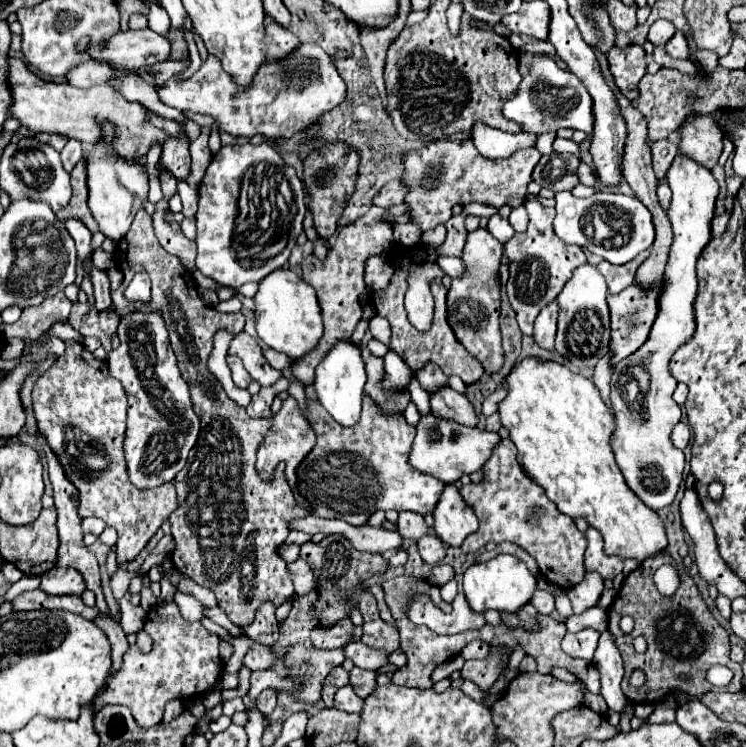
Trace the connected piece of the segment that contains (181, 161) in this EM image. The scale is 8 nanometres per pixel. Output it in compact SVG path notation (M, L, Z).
M186 135L168 137L162 145L162 163L174 173L176 179L186 179L190 173L190 151Z

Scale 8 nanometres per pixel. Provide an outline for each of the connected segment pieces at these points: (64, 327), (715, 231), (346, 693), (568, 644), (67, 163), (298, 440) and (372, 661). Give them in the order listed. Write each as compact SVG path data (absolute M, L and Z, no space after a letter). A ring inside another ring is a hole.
M68 321L56 323L50 328L47 334L42 335L37 341L39 343L42 343L46 339L51 337L57 337L63 340L64 342L73 340L73 341L83 343L84 341L84 336L82 336L79 332L74 330Z
M726 211L726 213L723 213L722 215L715 215L712 220L712 236L722 236L726 231L728 221L730 221L730 211Z
M344 685L336 691L336 697L334 697L334 707L340 709L340 711L346 711L346 713L360 713L364 701L354 693L354 689L350 685Z
M586 627L578 633L566 633L562 639L562 649L570 657L580 657L580 659L592 659L594 649L598 645L598 631L592 627Z
M68 139L66 147L62 149L62 165L64 169L72 169L82 157L82 143L76 139Z
M288 397L282 403L282 409L274 415L274 427L270 427L270 433L266 433L260 449L258 449L258 469L262 469L262 477L270 477L270 469L278 465L278 461L286 461L286 479L290 481L290 487L294 489L296 481L296 465L306 457L306 453L314 447L314 431L310 429L310 423L306 421L298 401L294 397Z
M346 643L344 647L344 655L346 655L346 659L352 659L354 661L354 665L356 667L362 667L362 669L370 669L370 671L374 671L374 669L378 669L378 667L382 667L382 665L386 665L388 663L388 655L384 653L384 651L376 651L376 649L370 649L370 647L366 647L364 643Z

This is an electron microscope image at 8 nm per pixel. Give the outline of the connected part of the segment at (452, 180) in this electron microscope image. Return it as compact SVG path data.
M440 139L410 151L404 157L406 171L402 175L402 181L410 187L406 195L410 215L422 231L428 231L438 223L446 223L452 217L454 205L468 205L472 201L490 203L494 207L502 207L504 203L510 207L522 205L526 185L530 183L538 159L538 149L520 149L510 159L486 159L476 151L472 139Z

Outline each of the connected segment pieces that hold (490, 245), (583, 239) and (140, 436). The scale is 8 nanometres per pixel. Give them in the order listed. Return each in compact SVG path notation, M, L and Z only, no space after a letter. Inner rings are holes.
M480 227L468 235L462 261L466 265L466 273L460 279L452 279L452 287L448 291L448 321L462 345L478 357L486 373L494 373L502 367L504 351L500 345L500 285L496 283L498 267L502 257L502 243L490 235L488 229Z
M570 191L554 195L556 217L554 231L566 241L592 251L594 255L606 259L608 263L622 265L634 259L640 251L648 249L654 241L654 223L650 211L636 197L622 193L594 193L592 197L578 199Z
M132 311L128 315L122 315L118 321L116 335L120 339L120 347L108 353L106 361L110 367L110 375L116 377L124 385L124 391L128 397L128 429L126 429L126 439L124 439L128 479L138 489L154 489L158 485L170 483L176 477L176 473L184 467L188 453L198 439L200 421L192 409L188 383L180 375L176 355L174 351L168 353L170 341L168 341L168 329L166 329L162 313L160 311L150 311L150 313Z

